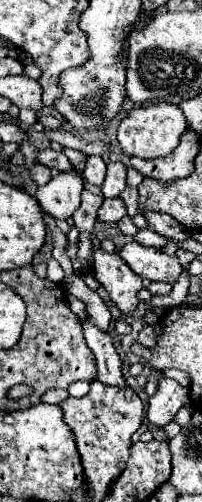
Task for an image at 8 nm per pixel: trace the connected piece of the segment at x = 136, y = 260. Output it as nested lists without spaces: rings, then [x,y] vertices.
[[[127,242],[117,254],[141,278],[173,284],[183,272],[179,260],[175,256],[167,256],[159,248],[141,246],[137,242]]]

